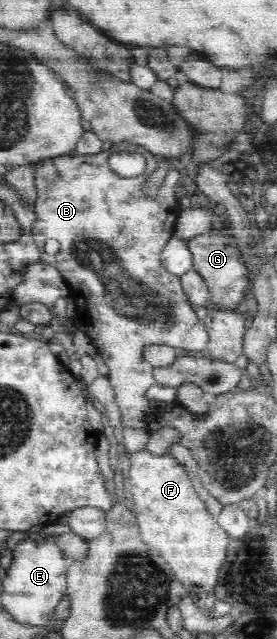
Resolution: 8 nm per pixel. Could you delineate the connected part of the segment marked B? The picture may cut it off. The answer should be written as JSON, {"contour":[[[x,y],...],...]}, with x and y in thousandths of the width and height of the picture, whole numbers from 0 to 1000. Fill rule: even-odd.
{"contour":[[[451,222],[404,227],[394,236],[350,241],[213,243],[123,257],[137,313],[123,322],[130,346],[108,363],[134,390],[144,391],[144,408],[195,416],[224,429],[227,438],[253,449],[245,465],[264,468],[292,485],[314,485],[321,498],[336,498],[292,501],[278,513],[314,524],[401,579],[386,590],[412,607],[412,628],[433,642],[430,667],[523,674],[523,651],[542,642],[538,624],[523,617],[563,601],[563,595],[560,574],[520,560],[520,546],[542,540],[603,540],[661,548],[726,549],[751,537],[751,520],[733,502],[711,496],[682,465],[668,465],[650,435],[603,426],[581,410],[585,393],[628,366],[632,344],[657,335],[646,315],[632,313],[632,294],[653,282],[650,272],[632,264],[610,266],[581,302],[560,311],[538,311],[516,302],[516,290],[574,263],[574,250],[527,232]],[[437,235],[498,238],[520,244],[523,269],[505,275],[440,279],[401,268],[394,246]],[[170,376],[206,376],[213,394],[162,394]]]}

